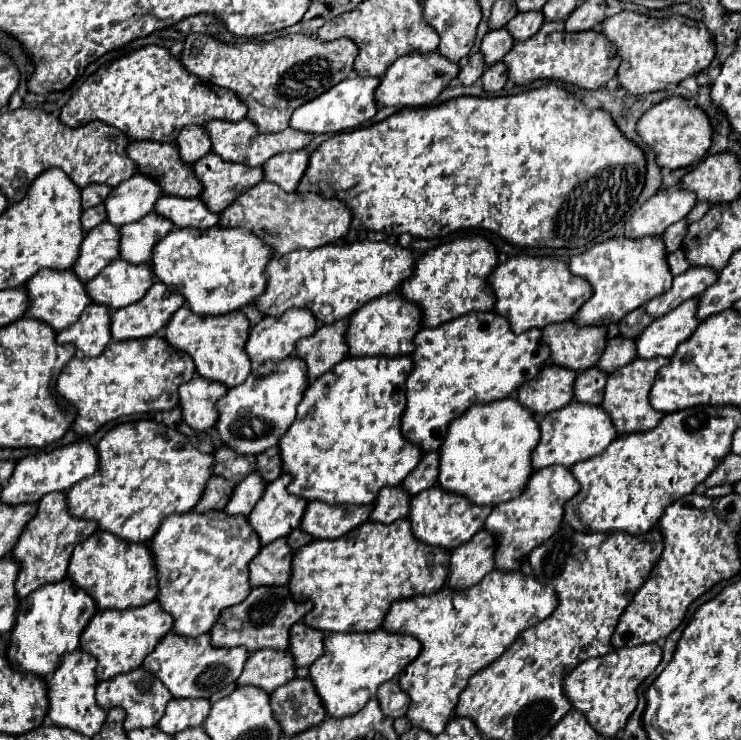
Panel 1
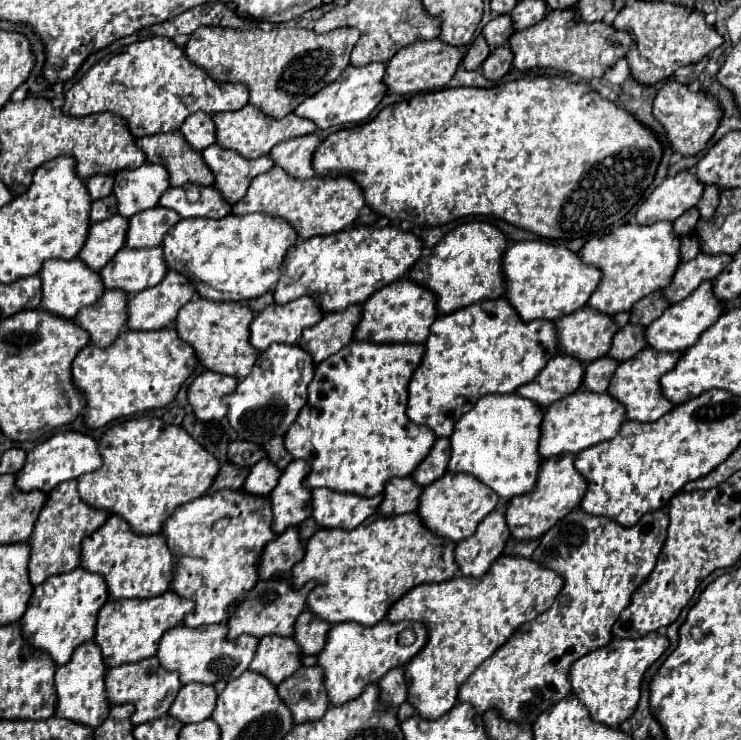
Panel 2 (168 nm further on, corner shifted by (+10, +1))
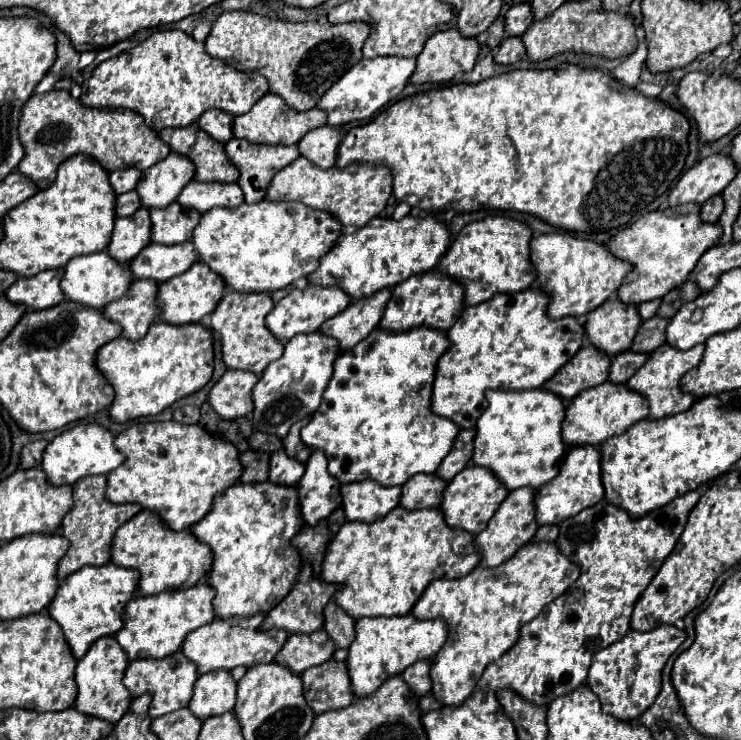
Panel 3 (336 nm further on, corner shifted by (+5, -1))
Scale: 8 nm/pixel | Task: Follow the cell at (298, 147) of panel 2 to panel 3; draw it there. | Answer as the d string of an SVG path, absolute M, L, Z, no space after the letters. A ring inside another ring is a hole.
M321 126L313 132L307 132L307 136L297 144L301 156L307 156L319 168L335 166L337 148L341 144L341 132L341 126Z

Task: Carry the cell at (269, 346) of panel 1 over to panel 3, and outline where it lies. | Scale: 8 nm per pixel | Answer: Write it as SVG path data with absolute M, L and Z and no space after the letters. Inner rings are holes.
M307 284L303 290L299 290L299 288L291 290L291 292L267 314L267 328L269 328L281 342L287 342L287 340L293 338L295 334L317 332L325 320L329 320L329 318L337 316L339 312L343 312L349 304L351 304L351 300L345 296L345 292L341 292L341 288L313 288L311 284Z

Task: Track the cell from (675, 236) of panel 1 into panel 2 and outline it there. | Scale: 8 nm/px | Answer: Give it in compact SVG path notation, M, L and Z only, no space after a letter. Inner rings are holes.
M694 208L688 210L688 212L684 212L680 218L676 218L676 220L672 222L674 232L676 232L678 236L684 236L684 234L692 232L694 226L696 226L696 222L698 222L698 218L700 218L700 214L698 214Z

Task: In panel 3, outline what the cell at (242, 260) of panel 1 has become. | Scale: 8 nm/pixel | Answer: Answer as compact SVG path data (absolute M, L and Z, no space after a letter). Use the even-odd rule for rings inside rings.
M261 200L257 204L241 204L233 208L213 208L201 216L199 226L193 232L193 244L199 254L199 260L207 264L213 272L225 278L227 286L237 292L273 292L289 286L297 278L307 278L313 268L317 268L323 252L333 248L339 240L343 224L339 230L339 220L327 216L327 212L309 208L301 202L271 202Z

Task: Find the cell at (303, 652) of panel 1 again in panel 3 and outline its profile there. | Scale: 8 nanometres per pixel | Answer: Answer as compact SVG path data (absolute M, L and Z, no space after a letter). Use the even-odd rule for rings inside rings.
M331 600L325 606L325 630L339 648L349 648L355 636L355 618Z

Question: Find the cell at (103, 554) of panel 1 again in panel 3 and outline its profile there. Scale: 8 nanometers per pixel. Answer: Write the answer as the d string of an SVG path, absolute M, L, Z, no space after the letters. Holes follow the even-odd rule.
M141 510L117 530L111 548L111 562L117 566L141 570L139 590L143 596L151 596L165 590L191 588L197 582L205 580L213 566L213 554L207 544L199 542L193 536L193 532L169 530L157 514Z

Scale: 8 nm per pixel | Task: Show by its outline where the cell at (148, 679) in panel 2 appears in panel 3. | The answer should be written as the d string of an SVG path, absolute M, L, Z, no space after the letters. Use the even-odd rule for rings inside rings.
M179 650L167 658L161 658L161 660L153 660L153 658L133 660L125 672L123 684L133 694L133 698L137 698L141 694L151 694L153 700L149 706L149 716L159 718L163 714L175 712L189 704L191 694L193 694L193 684L197 682L197 678L199 678L197 666L193 662L189 662L187 656Z

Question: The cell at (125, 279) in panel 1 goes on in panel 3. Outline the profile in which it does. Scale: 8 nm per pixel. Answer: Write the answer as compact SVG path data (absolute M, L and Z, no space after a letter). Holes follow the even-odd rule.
M183 242L183 244L173 244L173 246L165 246L165 244L149 244L145 246L139 256L135 260L129 262L129 270L133 272L135 278L153 278L157 282L165 282L171 280L177 274L183 274L191 268L191 264L197 262L197 252L193 252L193 244Z

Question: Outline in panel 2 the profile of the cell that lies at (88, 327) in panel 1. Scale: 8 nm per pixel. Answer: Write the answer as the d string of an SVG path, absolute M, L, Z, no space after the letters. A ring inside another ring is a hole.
M106 290L92 306L76 314L74 324L88 332L90 344L108 346L116 340L126 322L128 296L122 290Z

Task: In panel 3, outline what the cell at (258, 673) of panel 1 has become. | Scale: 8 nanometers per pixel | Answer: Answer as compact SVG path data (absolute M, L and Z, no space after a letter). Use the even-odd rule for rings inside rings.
M325 630L311 634L293 634L275 656L275 662L291 668L295 674L301 674L311 666L327 662L335 650L337 648Z

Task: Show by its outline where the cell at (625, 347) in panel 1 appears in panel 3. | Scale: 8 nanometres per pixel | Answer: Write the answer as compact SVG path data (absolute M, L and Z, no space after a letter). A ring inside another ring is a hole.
M655 316L651 320L645 320L633 340L633 346L631 350L633 352L653 352L655 348L659 348L661 344L665 344L665 328L671 320L669 318L661 318L661 316ZM663 336L663 340L661 340Z

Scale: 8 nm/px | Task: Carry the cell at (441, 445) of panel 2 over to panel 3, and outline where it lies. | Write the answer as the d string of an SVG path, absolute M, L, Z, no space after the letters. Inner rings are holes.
M461 430L449 456L437 468L437 474L451 482L453 476L459 474L469 464L469 452L473 452L473 430Z

